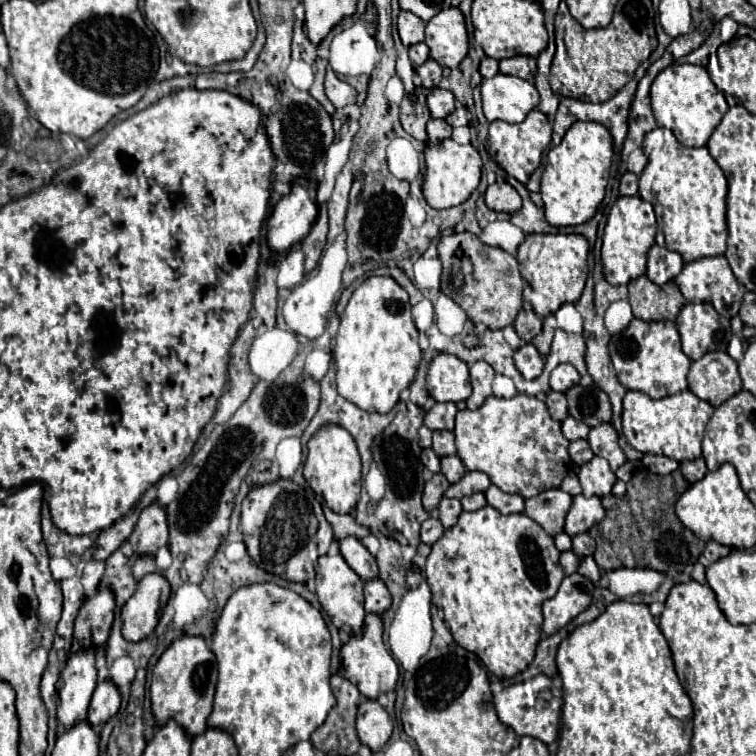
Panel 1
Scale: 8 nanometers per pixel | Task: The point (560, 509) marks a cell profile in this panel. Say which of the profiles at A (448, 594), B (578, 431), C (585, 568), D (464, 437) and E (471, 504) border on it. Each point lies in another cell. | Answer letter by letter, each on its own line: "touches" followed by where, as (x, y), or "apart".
A: touches (538, 524)
B: apart
C: apart
D: touches (541, 492)
E: apart

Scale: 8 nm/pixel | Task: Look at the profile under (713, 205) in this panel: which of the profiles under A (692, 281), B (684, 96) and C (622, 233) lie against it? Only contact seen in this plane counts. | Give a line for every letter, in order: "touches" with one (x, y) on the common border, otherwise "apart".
A: touches (703, 258)
B: touches (678, 140)
C: touches (654, 214)

